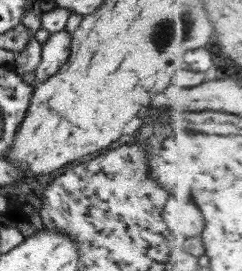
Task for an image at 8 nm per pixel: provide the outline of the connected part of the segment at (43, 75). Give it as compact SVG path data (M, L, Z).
M60 30L47 34L45 42L40 45L40 60L32 71L35 81L41 83L51 77L65 62L70 52L71 34Z

